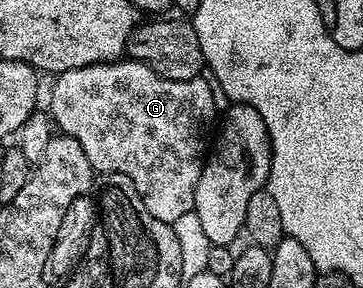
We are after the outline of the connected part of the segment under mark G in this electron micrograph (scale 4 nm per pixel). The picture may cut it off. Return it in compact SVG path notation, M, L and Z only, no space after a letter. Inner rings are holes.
M118 59L63 71L56 74L54 81L57 82L53 85L47 112L64 136L73 137L79 147L83 147L83 155L87 155L94 171L127 175L127 179L135 183L143 207L147 207L155 219L171 223L179 219L179 215L193 212L195 187L207 156L209 128L213 125L213 116L219 113L204 76L176 81L161 77L142 61Z

